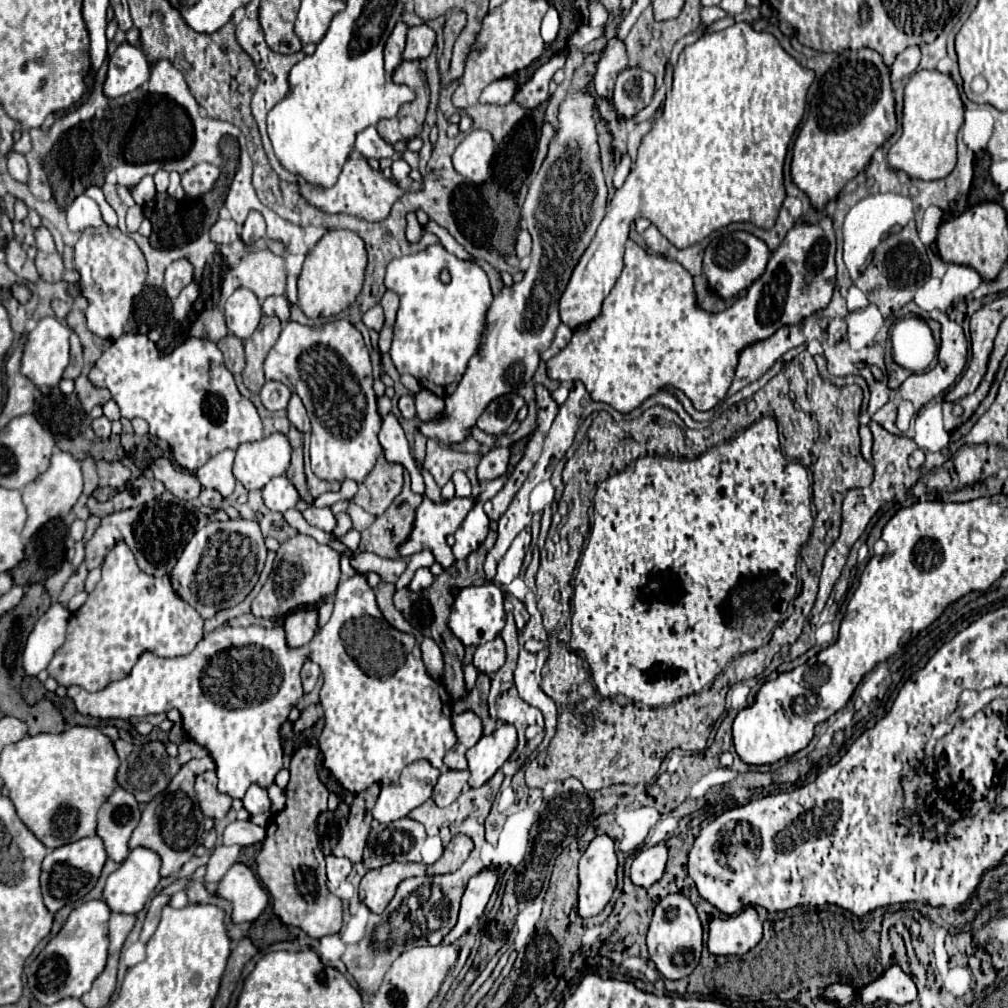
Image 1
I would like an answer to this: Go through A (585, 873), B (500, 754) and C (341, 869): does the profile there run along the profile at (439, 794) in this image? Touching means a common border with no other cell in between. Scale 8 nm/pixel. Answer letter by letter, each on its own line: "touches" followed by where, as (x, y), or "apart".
A: apart
B: touches (468, 777)
C: apart

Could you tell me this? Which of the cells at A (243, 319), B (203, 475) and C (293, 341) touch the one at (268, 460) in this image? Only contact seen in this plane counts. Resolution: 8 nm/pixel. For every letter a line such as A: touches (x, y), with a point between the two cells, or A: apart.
A: apart
B: touches (232, 466)
C: apart

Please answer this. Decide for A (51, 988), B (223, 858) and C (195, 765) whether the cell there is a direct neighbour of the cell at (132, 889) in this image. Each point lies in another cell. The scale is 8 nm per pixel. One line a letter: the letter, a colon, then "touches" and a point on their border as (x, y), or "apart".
A: touches (107, 904)
B: apart
C: touches (154, 852)

